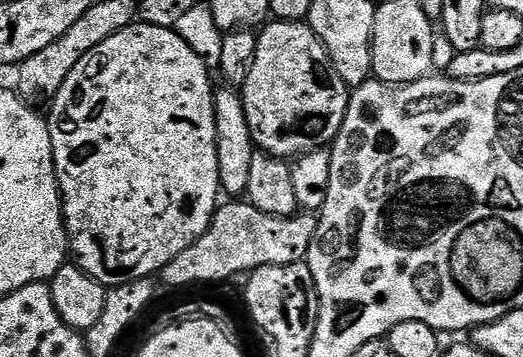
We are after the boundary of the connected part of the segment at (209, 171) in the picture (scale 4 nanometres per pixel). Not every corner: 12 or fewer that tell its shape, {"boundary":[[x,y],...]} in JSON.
{"boundary":[[93,46],[46,117],[69,252],[162,273],[221,200],[208,61]]}

